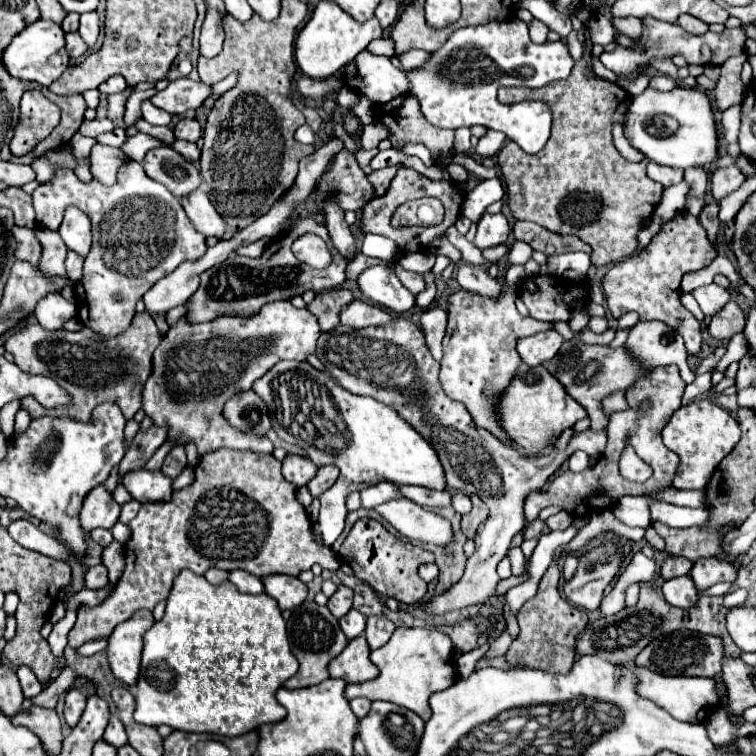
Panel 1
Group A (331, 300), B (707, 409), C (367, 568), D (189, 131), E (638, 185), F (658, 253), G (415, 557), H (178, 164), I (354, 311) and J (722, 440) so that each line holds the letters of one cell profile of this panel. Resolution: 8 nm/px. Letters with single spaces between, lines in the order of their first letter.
A
B J
C G
D
E
F
H
I

